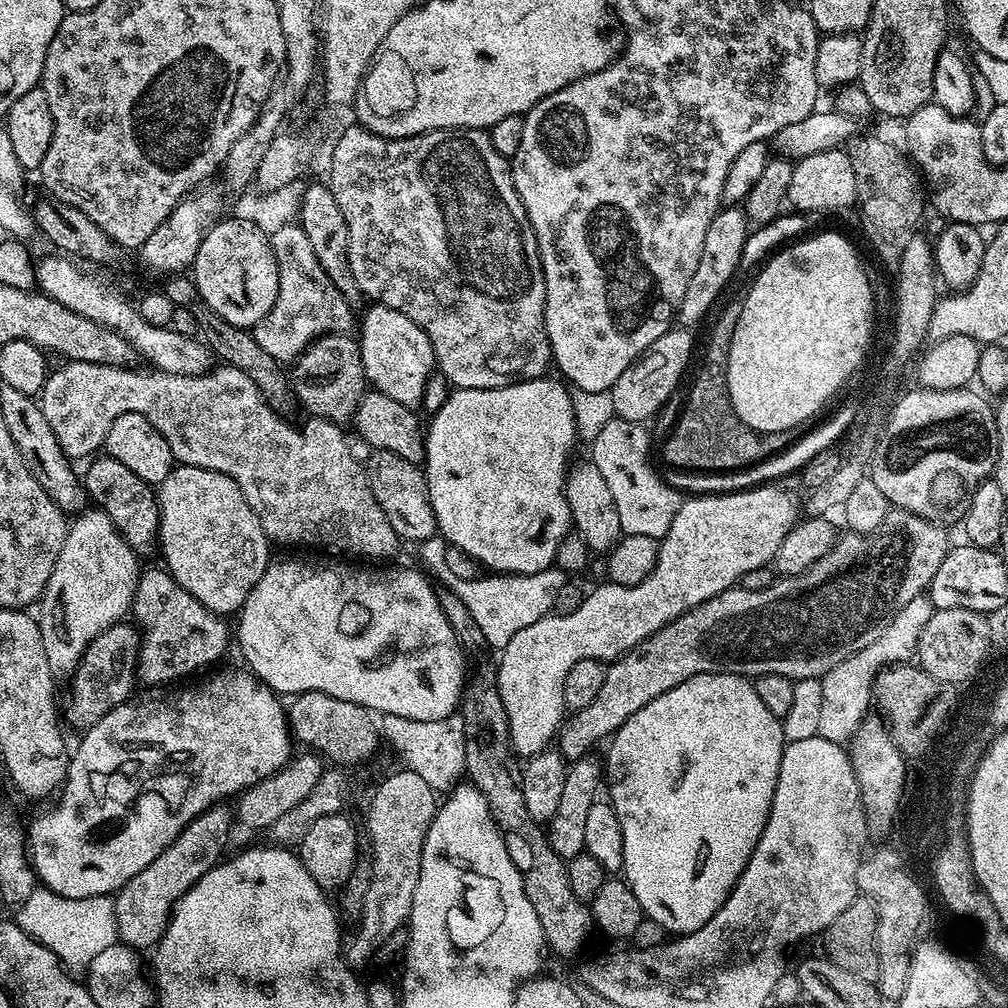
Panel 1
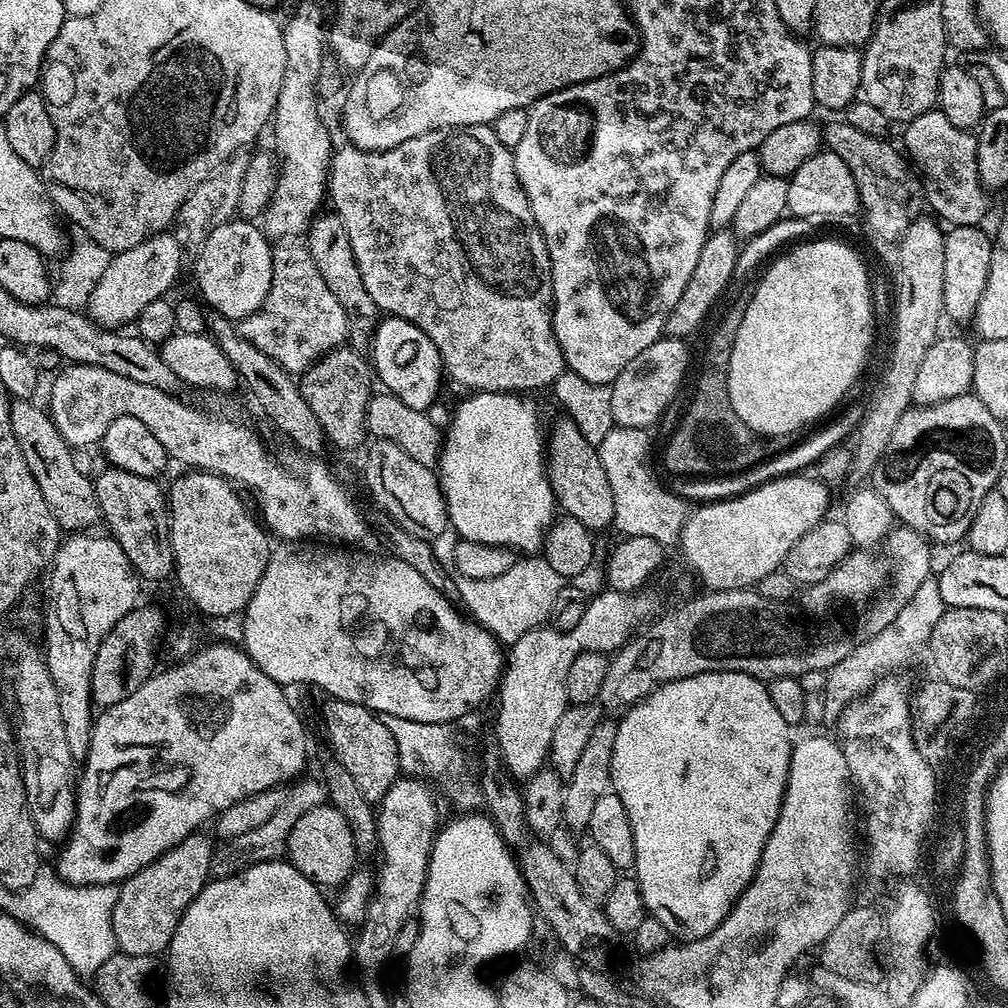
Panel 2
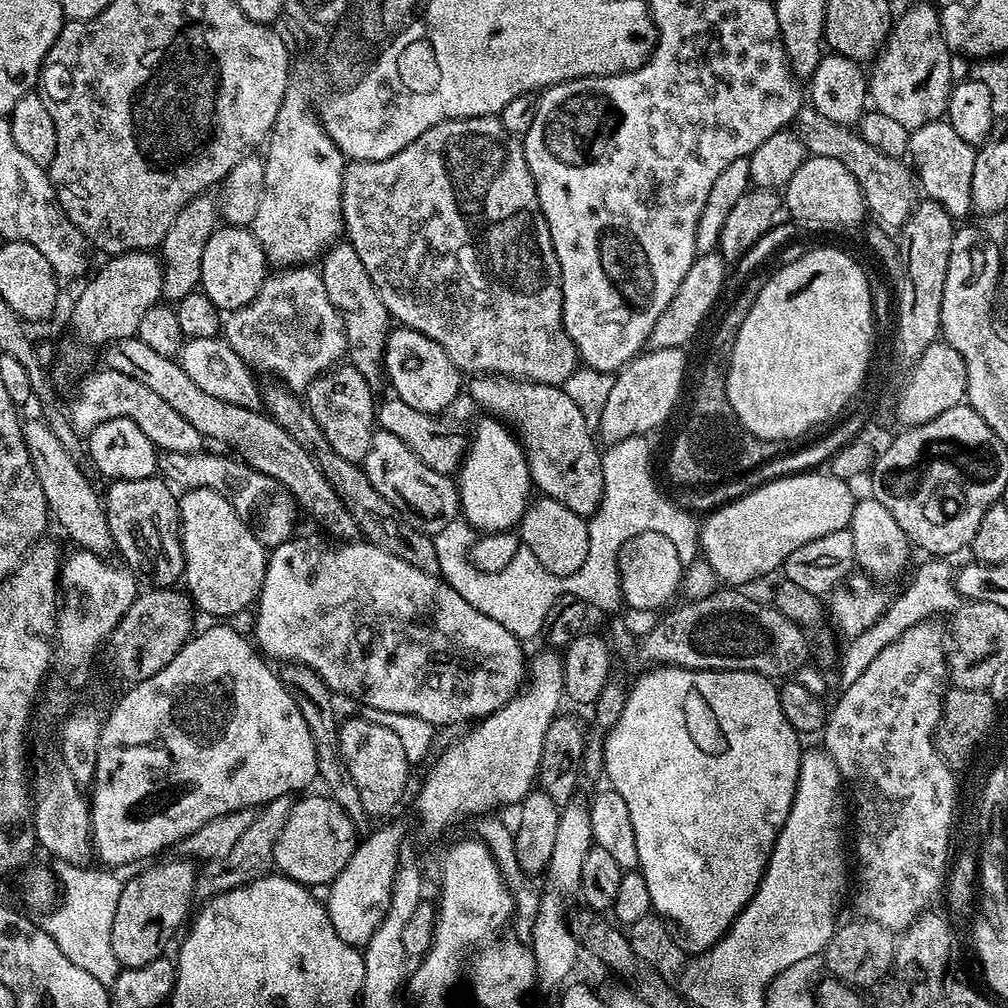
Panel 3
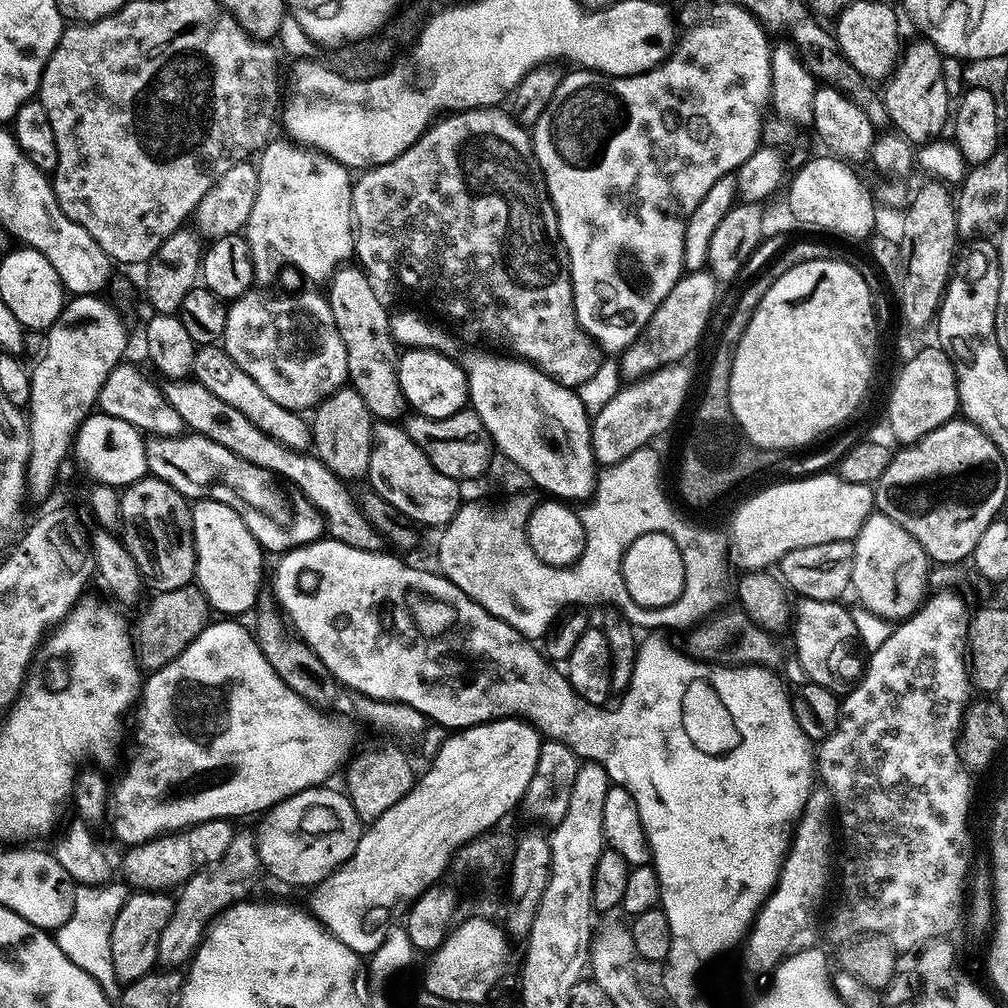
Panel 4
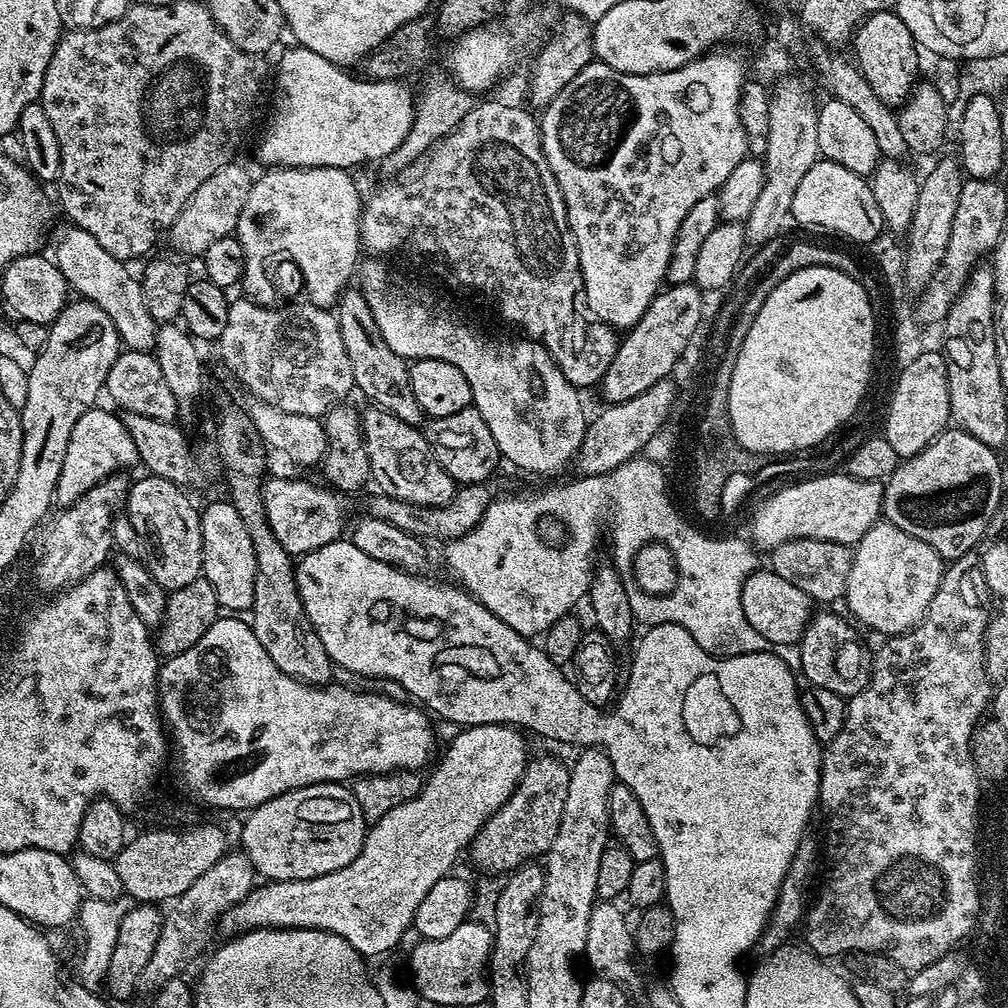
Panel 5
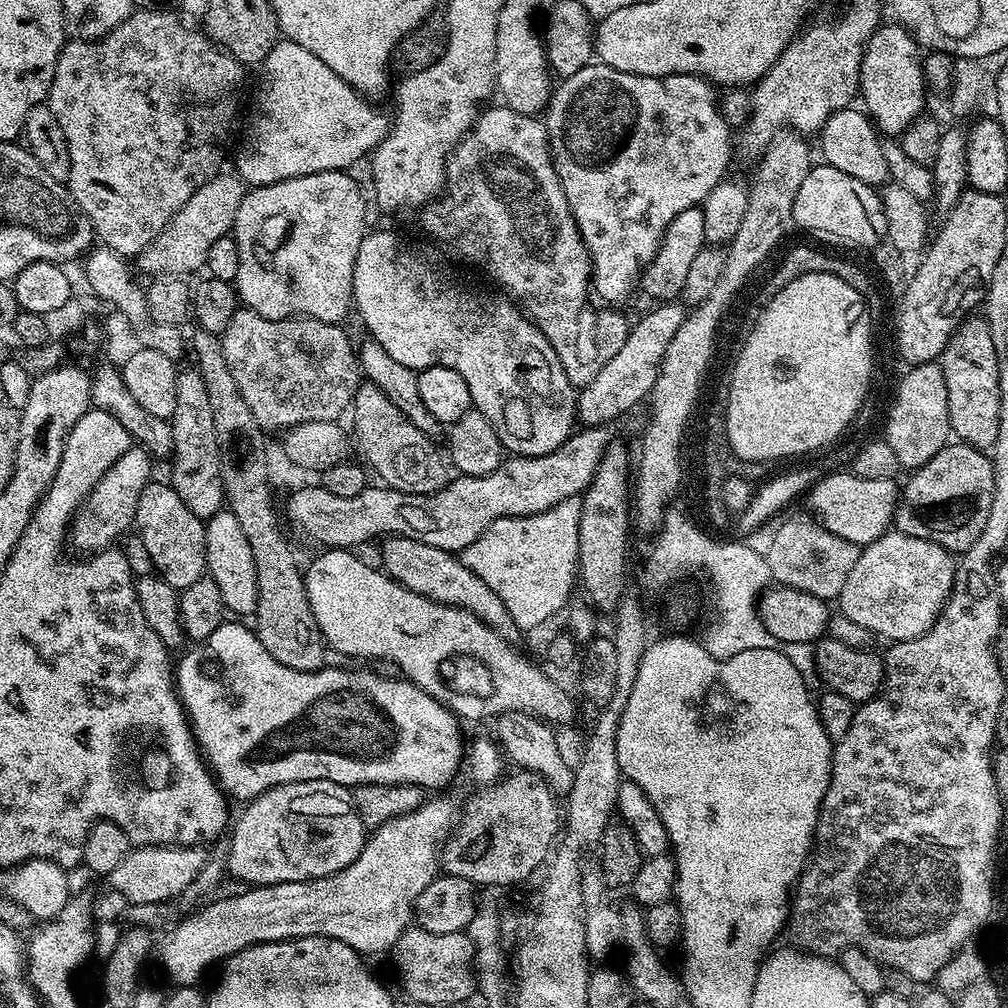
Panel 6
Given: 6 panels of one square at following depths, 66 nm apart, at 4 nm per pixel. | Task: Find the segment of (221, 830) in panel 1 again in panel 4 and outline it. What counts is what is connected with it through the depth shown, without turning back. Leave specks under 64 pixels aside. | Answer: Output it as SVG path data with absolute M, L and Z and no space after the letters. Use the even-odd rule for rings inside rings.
M136 890L129 895L122 910L118 910L118 918L114 918L114 930L110 934L110 958L114 958L114 974L121 985L142 978L147 972L151 972L157 967L158 944L162 938L162 930L166 930L166 924L172 917L173 905L173 897L167 891Z

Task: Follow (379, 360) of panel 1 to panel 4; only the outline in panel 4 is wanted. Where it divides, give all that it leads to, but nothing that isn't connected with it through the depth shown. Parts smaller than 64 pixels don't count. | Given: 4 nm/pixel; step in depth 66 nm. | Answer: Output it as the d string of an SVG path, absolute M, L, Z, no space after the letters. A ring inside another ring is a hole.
M405 347L399 353L397 362L398 384L404 395L407 407L417 416L426 418L450 418L450 414L465 411L468 399L468 375L459 363L452 361L447 352L435 352L432 348Z

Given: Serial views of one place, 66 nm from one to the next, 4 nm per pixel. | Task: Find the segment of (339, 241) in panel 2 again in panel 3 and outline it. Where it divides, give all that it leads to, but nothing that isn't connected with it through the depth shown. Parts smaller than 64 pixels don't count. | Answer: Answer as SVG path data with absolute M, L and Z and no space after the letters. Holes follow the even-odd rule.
M337 242L319 257L318 271L322 278L322 286L326 286L326 295L342 318L342 326L346 330L347 361L354 366L368 385L373 388L383 383L383 361L385 343L394 321L388 315L386 306L382 306L382 298L378 298L378 290L374 282L370 282L370 274L366 274L366 266L362 266L362 258L358 258L358 250L347 242Z

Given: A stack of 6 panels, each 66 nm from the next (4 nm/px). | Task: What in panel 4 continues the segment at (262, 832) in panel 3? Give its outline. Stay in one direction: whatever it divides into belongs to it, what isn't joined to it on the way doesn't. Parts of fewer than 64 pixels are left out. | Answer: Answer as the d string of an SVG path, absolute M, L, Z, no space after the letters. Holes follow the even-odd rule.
M237 831L236 837L230 842L230 847L218 862L210 862L202 870L198 870L179 889L172 908L172 917L162 930L162 938L158 944L158 961L165 969L172 970L181 964L187 965L192 959L192 953L204 941L204 933L208 925L231 904L239 904L249 899L256 879L262 876L260 854L256 845L255 835L250 831Z

